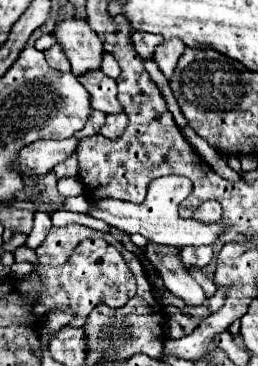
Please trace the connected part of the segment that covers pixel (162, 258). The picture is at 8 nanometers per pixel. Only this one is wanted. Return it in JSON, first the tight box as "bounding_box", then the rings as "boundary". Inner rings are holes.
{"bounding_box":[144,241,206,305],"boundary":[[[148,241],[144,247],[146,257],[156,267],[160,277],[164,279],[164,285],[170,293],[180,297],[186,305],[204,305],[206,295],[202,287],[192,279],[190,273],[186,273],[178,249],[172,245],[158,245],[154,241]]]}

